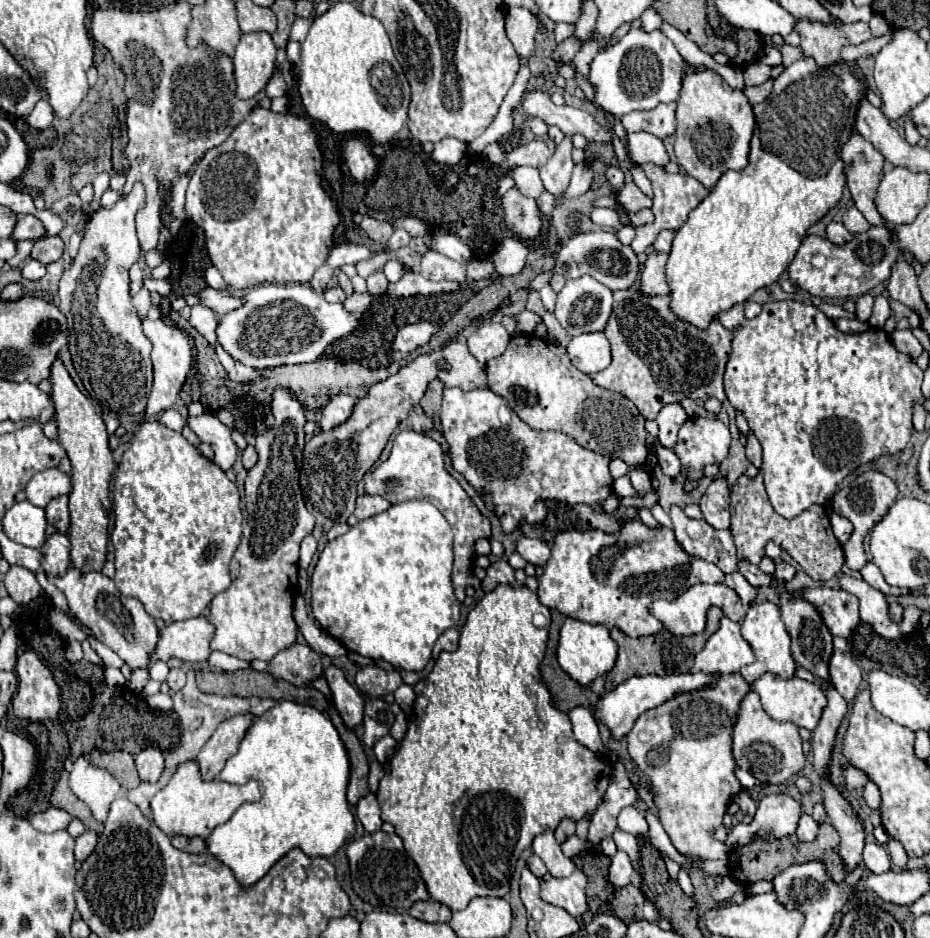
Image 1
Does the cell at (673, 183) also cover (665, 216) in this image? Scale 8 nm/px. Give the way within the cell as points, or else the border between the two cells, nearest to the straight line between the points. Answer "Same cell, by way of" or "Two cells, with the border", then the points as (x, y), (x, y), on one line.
Same cell, by way of (669, 200)

